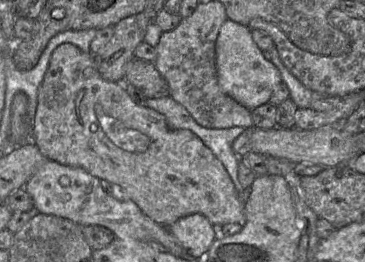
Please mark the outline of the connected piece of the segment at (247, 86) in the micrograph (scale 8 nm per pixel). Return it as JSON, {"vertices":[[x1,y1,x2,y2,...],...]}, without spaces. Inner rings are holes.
{"vertices":[[229,19,222,24,217,37,216,70,221,90,249,110,269,102,274,89,282,82,281,73,273,63,265,59,263,51,253,40,250,28]]}

